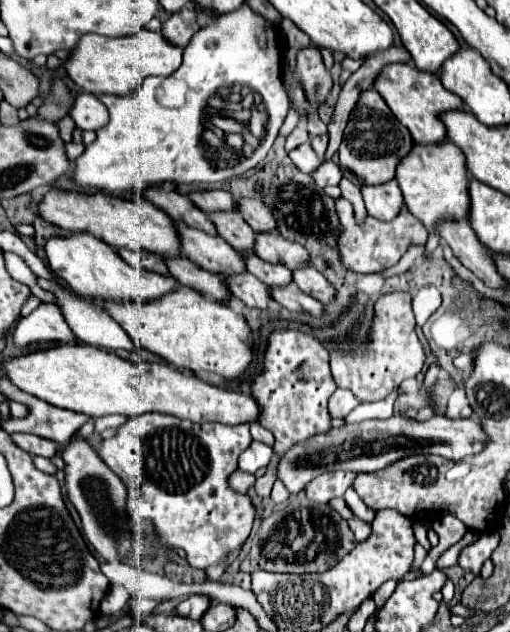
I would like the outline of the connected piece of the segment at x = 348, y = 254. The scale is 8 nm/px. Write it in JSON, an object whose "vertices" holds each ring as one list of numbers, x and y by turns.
{"vertices":[[340,197,336,200,335,209,343,224,343,232,339,236,341,262,343,262,343,266,347,266,353,272,381,272,385,268,391,268,399,262,399,258,403,256,403,252,407,250,409,244,427,242,427,230,413,214,407,214,407,210,403,210,403,214,399,214,395,218,395,222,379,222,369,216,365,220,365,224,359,226,353,220,353,206,345,198]]}

